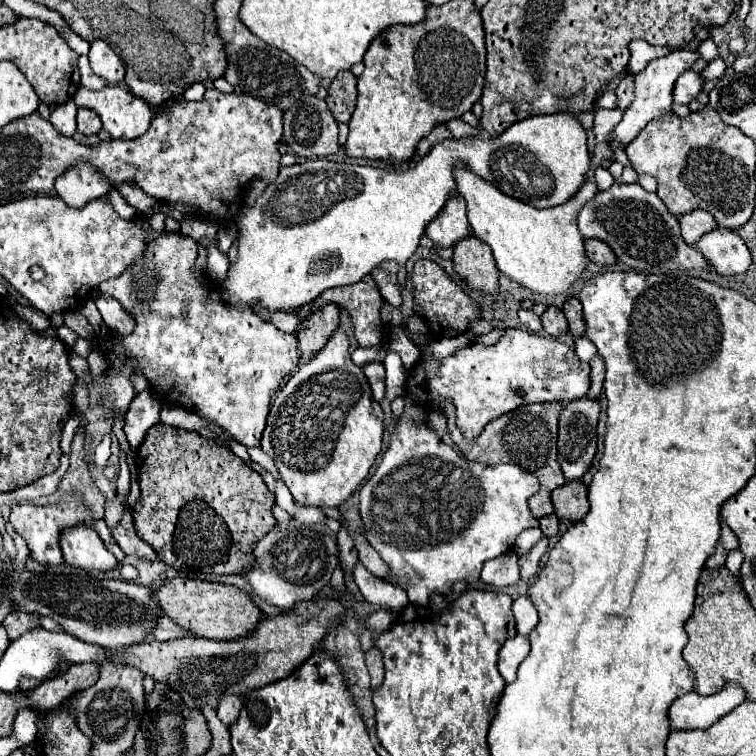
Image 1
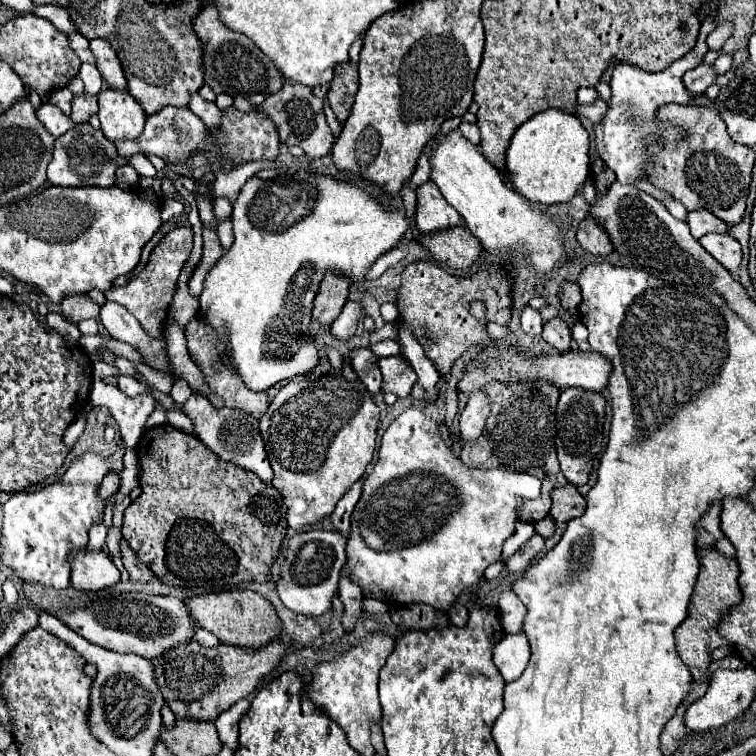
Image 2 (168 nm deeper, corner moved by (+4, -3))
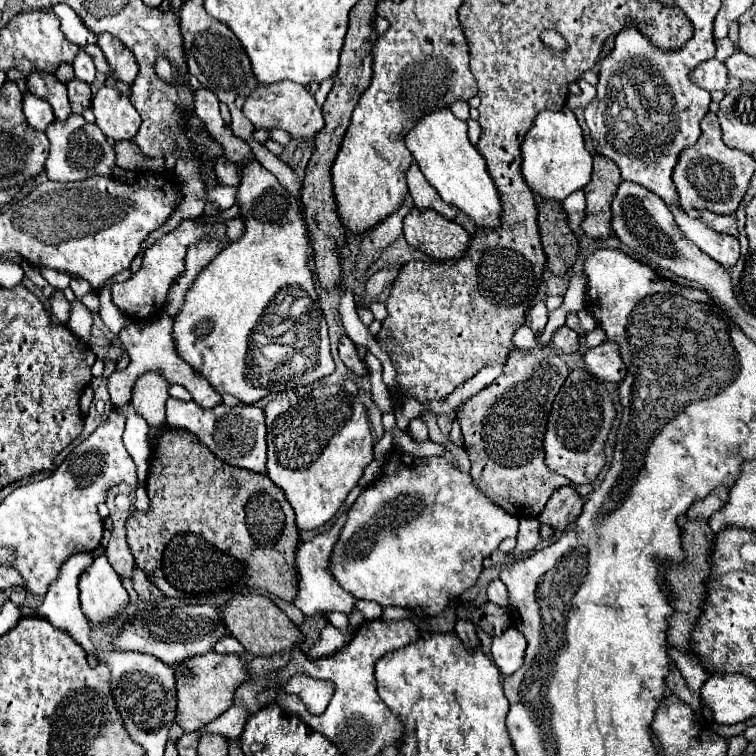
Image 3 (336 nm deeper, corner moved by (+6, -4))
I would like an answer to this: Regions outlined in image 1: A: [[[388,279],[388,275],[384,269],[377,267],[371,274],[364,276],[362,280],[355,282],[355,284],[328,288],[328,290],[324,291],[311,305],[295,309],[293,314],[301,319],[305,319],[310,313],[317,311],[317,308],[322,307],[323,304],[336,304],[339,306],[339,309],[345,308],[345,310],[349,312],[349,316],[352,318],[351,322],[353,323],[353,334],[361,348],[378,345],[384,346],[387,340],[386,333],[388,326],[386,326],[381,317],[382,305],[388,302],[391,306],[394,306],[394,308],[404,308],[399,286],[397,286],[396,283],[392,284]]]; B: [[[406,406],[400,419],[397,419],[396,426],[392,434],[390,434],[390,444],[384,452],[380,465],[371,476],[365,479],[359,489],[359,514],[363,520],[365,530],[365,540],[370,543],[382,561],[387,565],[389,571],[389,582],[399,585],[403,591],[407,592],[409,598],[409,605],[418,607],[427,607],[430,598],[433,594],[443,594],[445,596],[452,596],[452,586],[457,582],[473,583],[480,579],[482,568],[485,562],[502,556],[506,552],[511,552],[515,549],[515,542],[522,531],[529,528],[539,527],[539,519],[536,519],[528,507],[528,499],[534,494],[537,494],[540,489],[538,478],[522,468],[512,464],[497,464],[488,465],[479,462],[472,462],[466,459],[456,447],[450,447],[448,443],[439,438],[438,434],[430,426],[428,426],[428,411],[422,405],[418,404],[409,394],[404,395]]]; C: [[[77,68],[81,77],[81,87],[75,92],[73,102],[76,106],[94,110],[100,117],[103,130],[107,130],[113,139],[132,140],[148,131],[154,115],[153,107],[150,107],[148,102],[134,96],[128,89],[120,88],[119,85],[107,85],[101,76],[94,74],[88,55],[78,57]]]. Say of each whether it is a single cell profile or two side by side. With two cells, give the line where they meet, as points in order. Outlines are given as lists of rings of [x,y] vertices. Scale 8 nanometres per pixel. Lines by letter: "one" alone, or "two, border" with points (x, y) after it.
A: two, border (371, 274), (379, 294), (385, 301)
B: one
C: two, border (107, 85), (98, 90), (85, 86), (81, 87)

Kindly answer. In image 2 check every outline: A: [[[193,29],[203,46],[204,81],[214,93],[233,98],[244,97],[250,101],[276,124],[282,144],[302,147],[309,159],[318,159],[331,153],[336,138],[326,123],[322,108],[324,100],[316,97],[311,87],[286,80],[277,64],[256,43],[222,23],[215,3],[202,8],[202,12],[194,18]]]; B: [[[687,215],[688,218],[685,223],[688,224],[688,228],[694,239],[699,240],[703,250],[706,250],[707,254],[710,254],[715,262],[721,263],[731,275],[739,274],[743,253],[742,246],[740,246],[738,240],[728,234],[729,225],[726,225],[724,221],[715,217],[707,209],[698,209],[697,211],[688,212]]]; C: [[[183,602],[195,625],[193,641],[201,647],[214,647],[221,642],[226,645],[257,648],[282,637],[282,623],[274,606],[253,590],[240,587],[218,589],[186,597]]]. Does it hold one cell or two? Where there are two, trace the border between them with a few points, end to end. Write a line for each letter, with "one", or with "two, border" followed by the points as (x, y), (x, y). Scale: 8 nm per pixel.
A: two, border (287, 80), (279, 90), (270, 94), (257, 108)
B: two, border (727, 232), (707, 232), (698, 239)
C: two, border (195, 626), (209, 630), (220, 641)

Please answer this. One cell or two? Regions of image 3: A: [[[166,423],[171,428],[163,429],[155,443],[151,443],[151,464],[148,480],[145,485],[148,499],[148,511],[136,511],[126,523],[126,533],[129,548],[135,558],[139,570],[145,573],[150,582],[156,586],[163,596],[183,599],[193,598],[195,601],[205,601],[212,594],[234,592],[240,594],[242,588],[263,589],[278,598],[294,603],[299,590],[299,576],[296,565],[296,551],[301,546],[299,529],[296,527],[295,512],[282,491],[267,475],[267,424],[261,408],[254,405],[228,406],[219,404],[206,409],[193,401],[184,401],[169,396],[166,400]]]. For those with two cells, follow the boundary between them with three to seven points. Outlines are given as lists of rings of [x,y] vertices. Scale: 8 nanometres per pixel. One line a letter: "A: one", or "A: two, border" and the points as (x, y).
A: two, border (171, 427), (180, 427), (191, 431), (215, 455), (232, 465), (266, 473)

